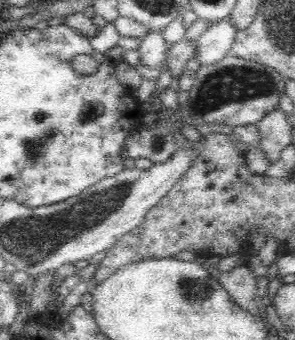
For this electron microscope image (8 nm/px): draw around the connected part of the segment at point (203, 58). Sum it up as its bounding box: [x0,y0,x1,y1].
[195,18,237,65]

